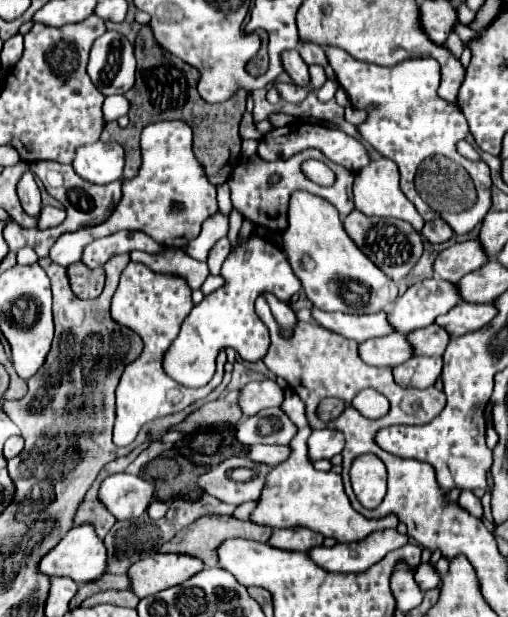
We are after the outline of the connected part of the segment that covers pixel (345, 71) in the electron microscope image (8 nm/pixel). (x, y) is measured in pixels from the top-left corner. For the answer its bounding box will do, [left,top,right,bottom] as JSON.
[324,46,492,234]

